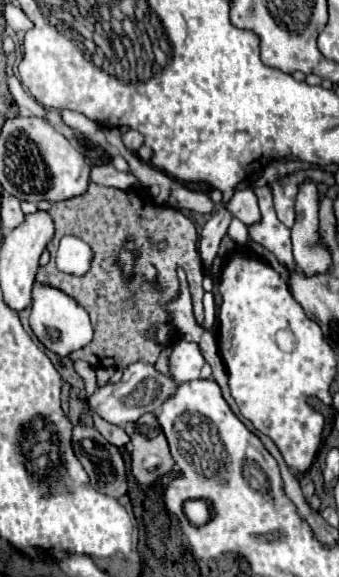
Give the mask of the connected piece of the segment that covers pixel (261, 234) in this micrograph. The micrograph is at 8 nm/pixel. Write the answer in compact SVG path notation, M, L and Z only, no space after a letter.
M261 186L253 190L255 196L259 198L259 208L261 208L261 220L247 226L249 230L249 238L255 240L257 244L261 244L263 248L267 248L269 252L273 252L279 262L283 262L287 268L295 268L295 260L293 260L293 252L291 252L291 236L289 236L289 228L285 224L281 224L275 216L275 208L273 208L273 194L269 186Z

